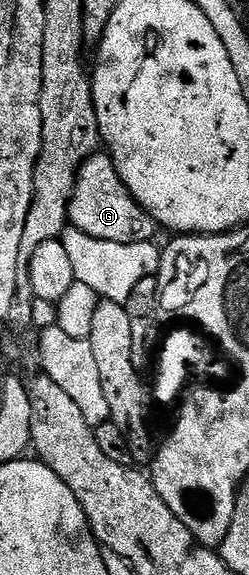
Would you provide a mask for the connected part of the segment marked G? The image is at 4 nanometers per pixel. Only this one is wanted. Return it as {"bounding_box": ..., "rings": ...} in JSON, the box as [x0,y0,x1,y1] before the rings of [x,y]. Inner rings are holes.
{"bounding_box":[69,151,156,243],"rings":[[[105,151],[92,154],[78,171],[70,200],[69,224],[84,231],[84,235],[92,235],[92,239],[104,239],[108,243],[144,243],[154,241],[156,237],[154,221],[144,211],[144,207],[136,203],[124,179],[120,179],[114,160]]]}

